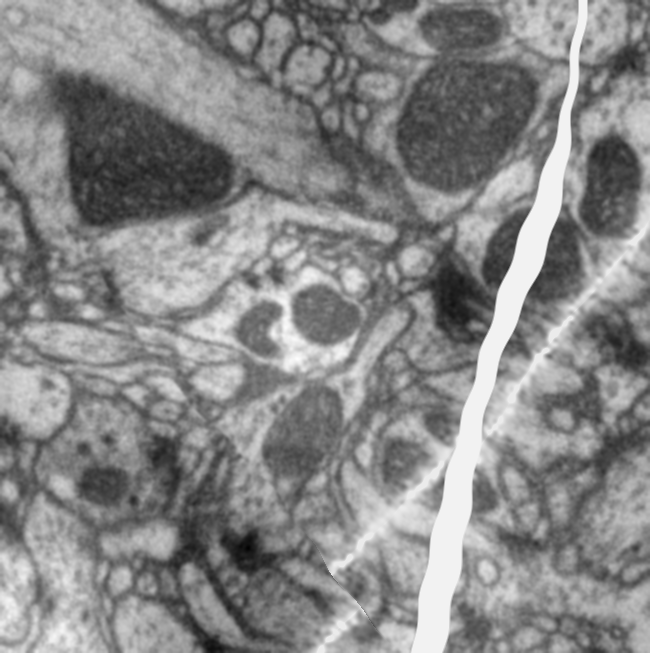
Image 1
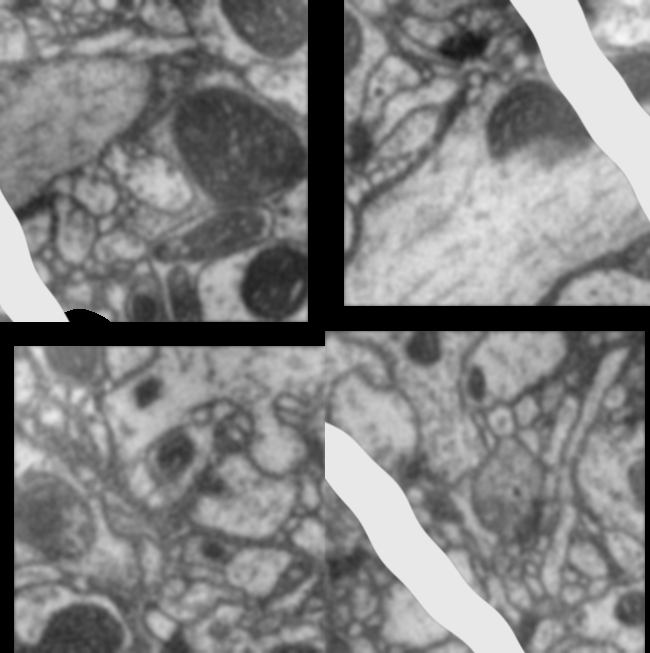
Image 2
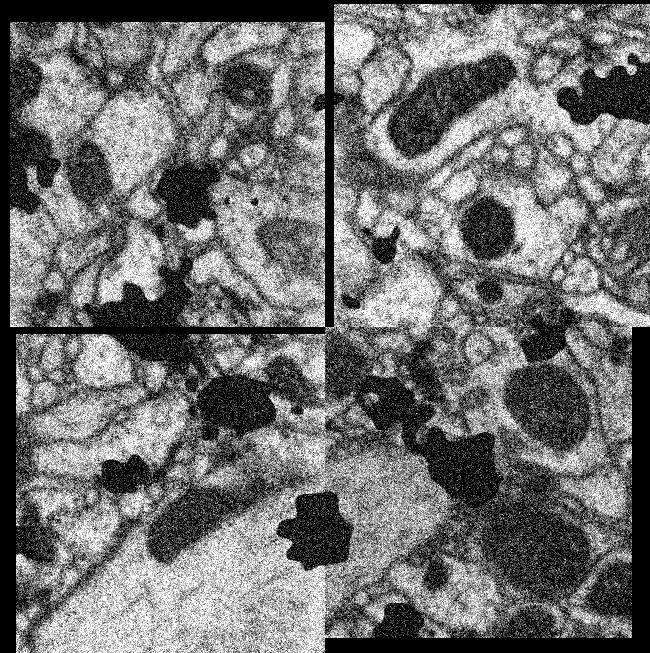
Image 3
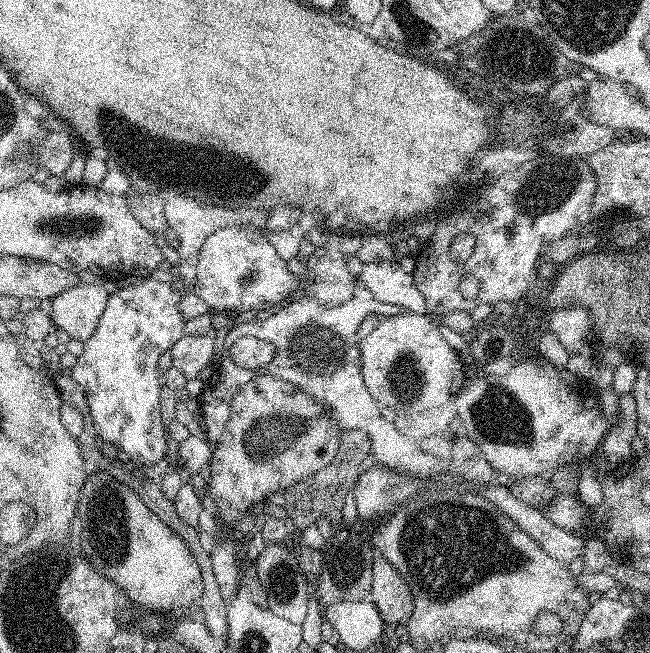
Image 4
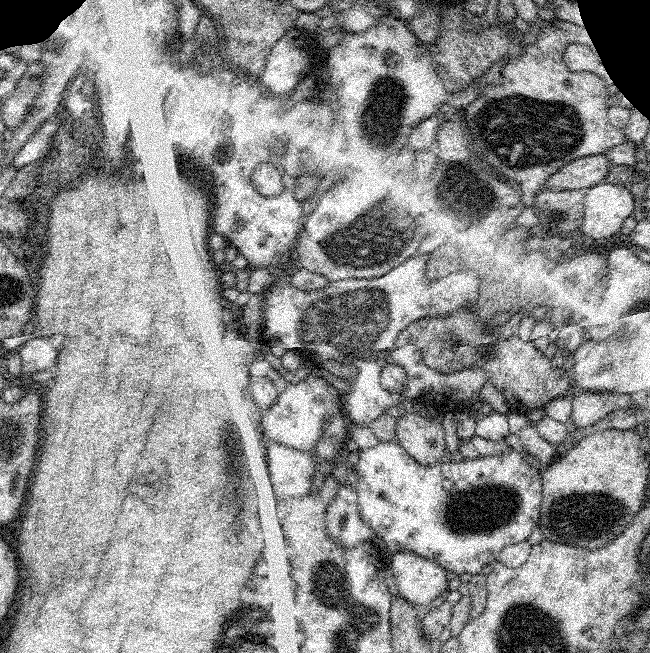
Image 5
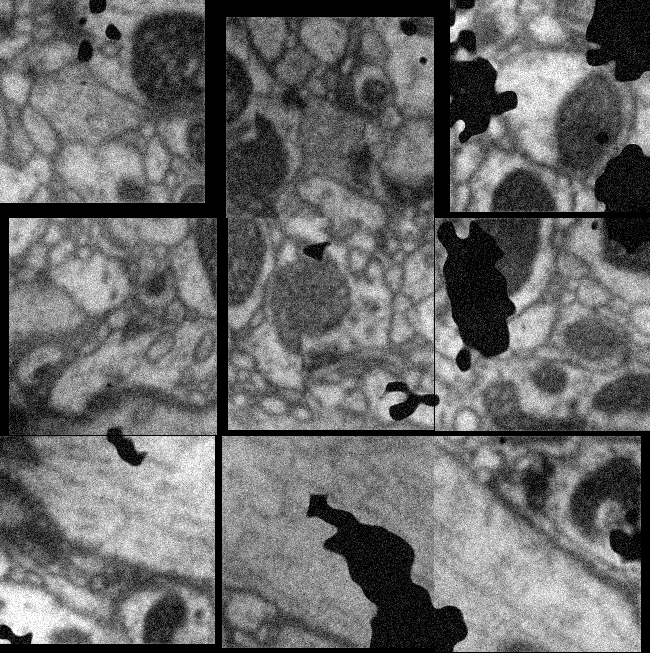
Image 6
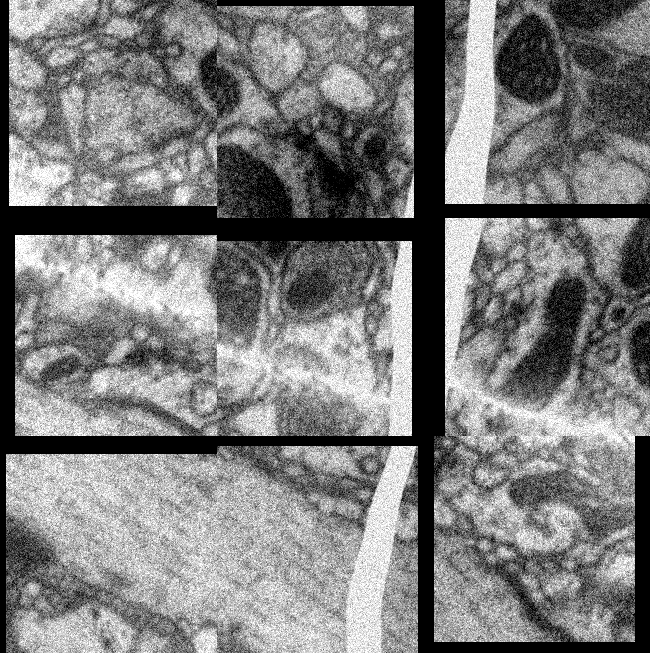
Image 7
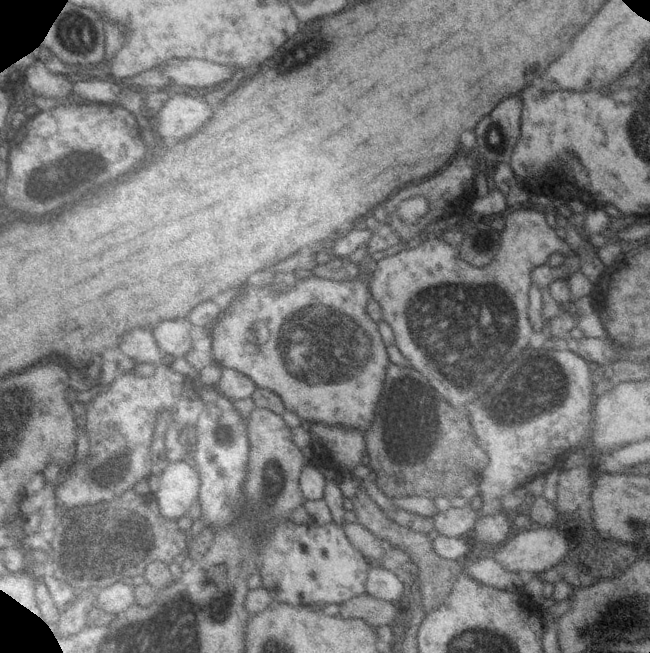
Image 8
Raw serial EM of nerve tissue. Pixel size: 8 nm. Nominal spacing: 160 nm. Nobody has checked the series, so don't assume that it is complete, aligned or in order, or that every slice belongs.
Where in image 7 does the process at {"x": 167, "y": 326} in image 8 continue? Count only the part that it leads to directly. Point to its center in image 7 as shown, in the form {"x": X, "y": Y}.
{"x": 408, "y": 523}

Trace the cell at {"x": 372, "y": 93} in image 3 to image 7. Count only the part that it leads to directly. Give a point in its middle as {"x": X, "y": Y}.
{"x": 276, "y": 57}

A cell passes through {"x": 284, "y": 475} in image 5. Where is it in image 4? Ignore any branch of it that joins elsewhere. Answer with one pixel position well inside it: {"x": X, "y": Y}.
{"x": 192, "y": 221}

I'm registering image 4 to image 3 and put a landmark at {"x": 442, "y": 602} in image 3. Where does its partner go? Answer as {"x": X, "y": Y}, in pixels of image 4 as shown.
{"x": 406, "y": 1}

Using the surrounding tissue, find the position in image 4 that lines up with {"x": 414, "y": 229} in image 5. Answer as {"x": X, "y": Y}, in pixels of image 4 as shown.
{"x": 405, "y": 412}

